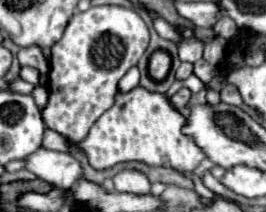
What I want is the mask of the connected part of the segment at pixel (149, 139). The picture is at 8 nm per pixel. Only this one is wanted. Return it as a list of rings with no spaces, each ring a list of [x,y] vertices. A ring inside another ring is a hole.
[[[192,74],[188,80],[176,82],[168,90],[168,94],[148,92],[142,86],[134,88],[128,94],[118,94],[114,106],[108,108],[94,122],[94,126],[88,132],[88,138],[84,138],[84,142],[76,142],[76,146],[84,152],[88,164],[94,170],[106,170],[106,168],[112,168],[114,164],[122,164],[122,162],[142,162],[146,166],[164,166],[164,168],[172,168],[176,172],[196,170],[196,166],[206,156],[192,142],[192,138],[182,134],[182,126],[184,126],[186,120],[170,104],[170,96],[178,88],[184,88],[184,86],[190,88],[190,90],[204,88],[202,80],[198,80]]]

